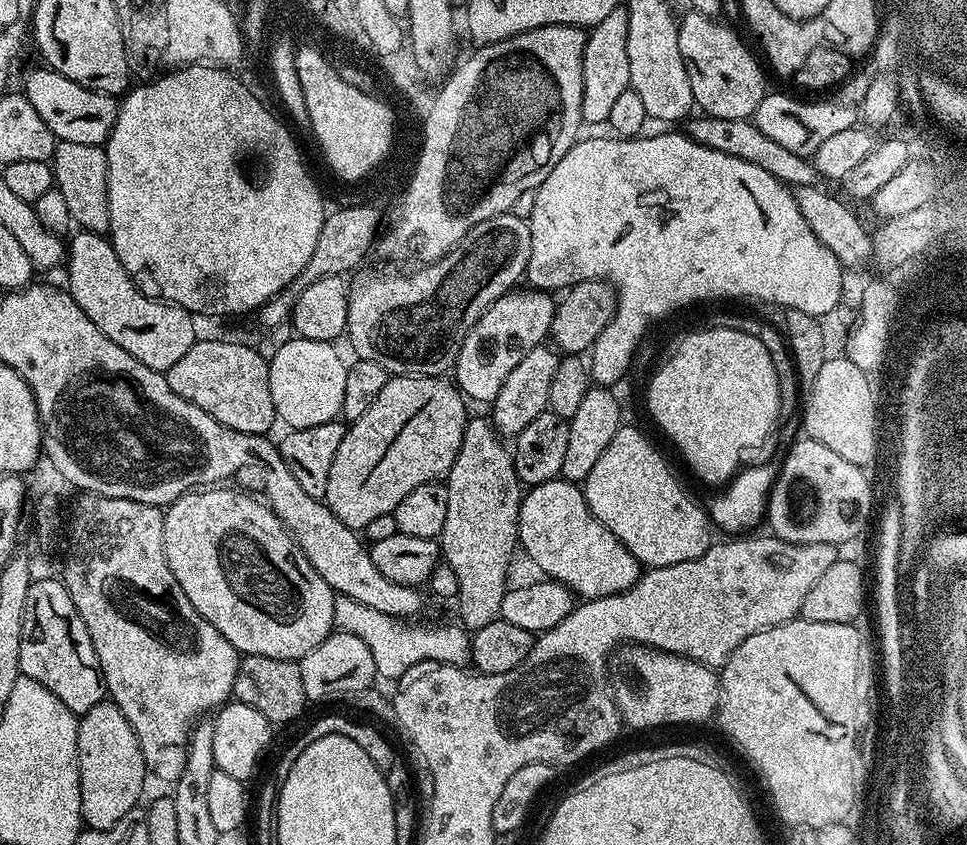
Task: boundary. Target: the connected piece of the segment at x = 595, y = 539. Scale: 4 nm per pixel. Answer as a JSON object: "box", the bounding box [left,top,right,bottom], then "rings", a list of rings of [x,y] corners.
{"box":[518,478,642,600],"rings":[[[563,478],[533,484],[523,493],[518,544],[522,552],[536,560],[547,579],[565,584],[584,600],[618,594],[642,575],[640,561],[626,550],[626,546],[622,546],[613,532],[594,518],[583,487]]]}

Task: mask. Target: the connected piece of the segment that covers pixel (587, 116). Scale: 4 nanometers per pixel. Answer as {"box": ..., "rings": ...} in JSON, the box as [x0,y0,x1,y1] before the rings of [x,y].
{"box":[581,5,630,125],"rings":[[[620,5],[595,27],[589,29],[583,50],[583,96],[581,119],[588,125],[607,123],[611,107],[620,94],[630,86],[630,66],[627,57],[626,37],[629,25],[627,7]]]}

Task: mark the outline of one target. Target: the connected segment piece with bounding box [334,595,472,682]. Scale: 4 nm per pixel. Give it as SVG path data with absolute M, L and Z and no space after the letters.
M337 595L334 602L334 625L346 634L358 634L366 646L370 646L370 655L374 657L377 677L384 676L389 682L400 679L410 666L418 662L433 660L443 664L467 665L472 659L472 641L469 633L459 623L440 624L437 628L426 628L420 622L409 622L404 618L387 616L382 610L370 610L366 602L354 602L354 598Z

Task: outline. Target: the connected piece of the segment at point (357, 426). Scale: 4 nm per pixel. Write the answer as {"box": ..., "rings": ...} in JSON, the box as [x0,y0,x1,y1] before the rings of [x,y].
{"box":[323,376,470,529],"rings":[[[392,376],[386,386],[382,386],[378,398],[370,402],[370,410],[347,425],[342,446],[338,446],[338,454],[334,454],[334,463],[330,465],[330,482],[326,482],[323,499],[347,528],[367,529],[374,518],[393,515],[398,502],[402,502],[410,490],[447,477],[462,446],[462,434],[470,412],[464,409],[466,400],[460,389],[446,381],[438,376]]]}

